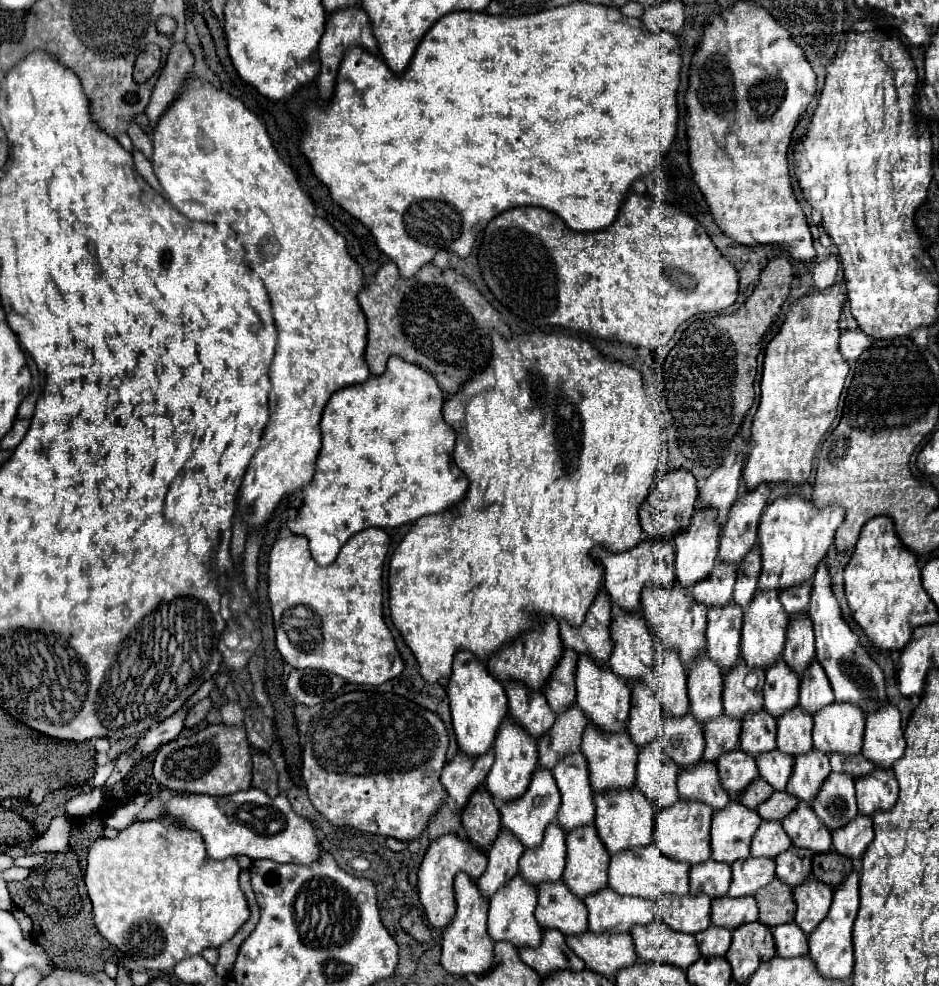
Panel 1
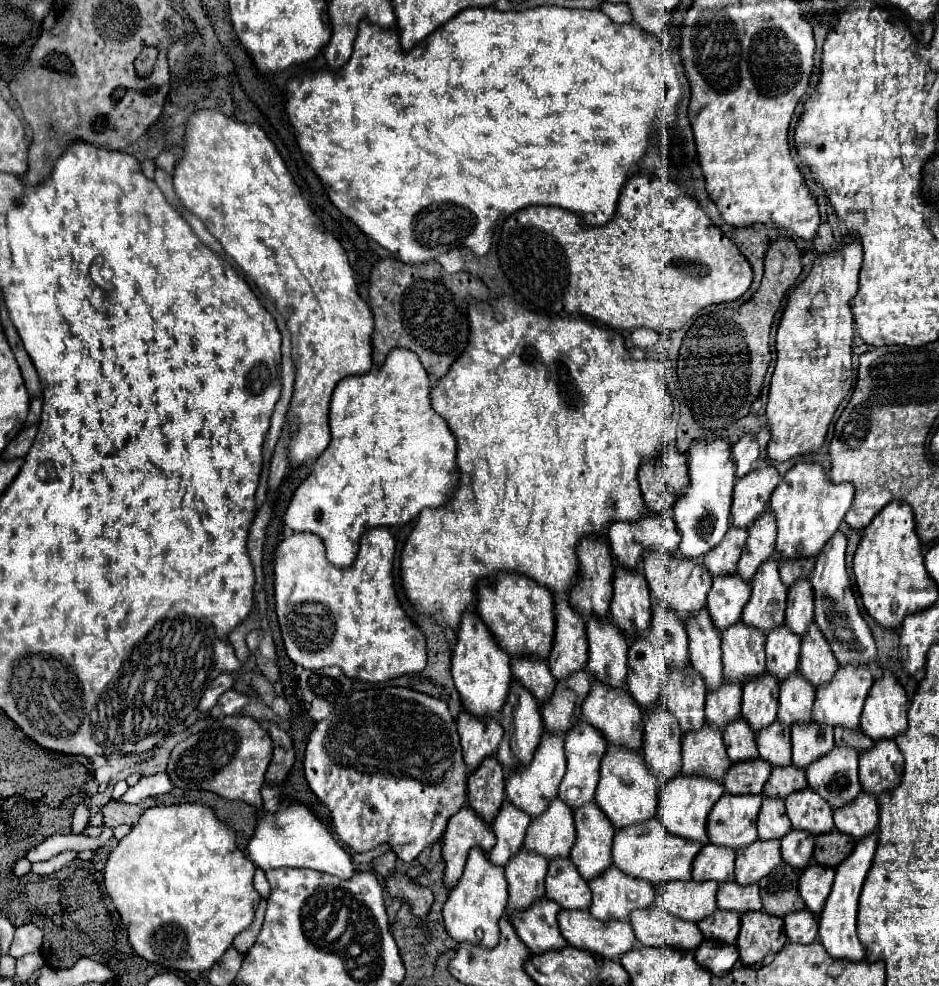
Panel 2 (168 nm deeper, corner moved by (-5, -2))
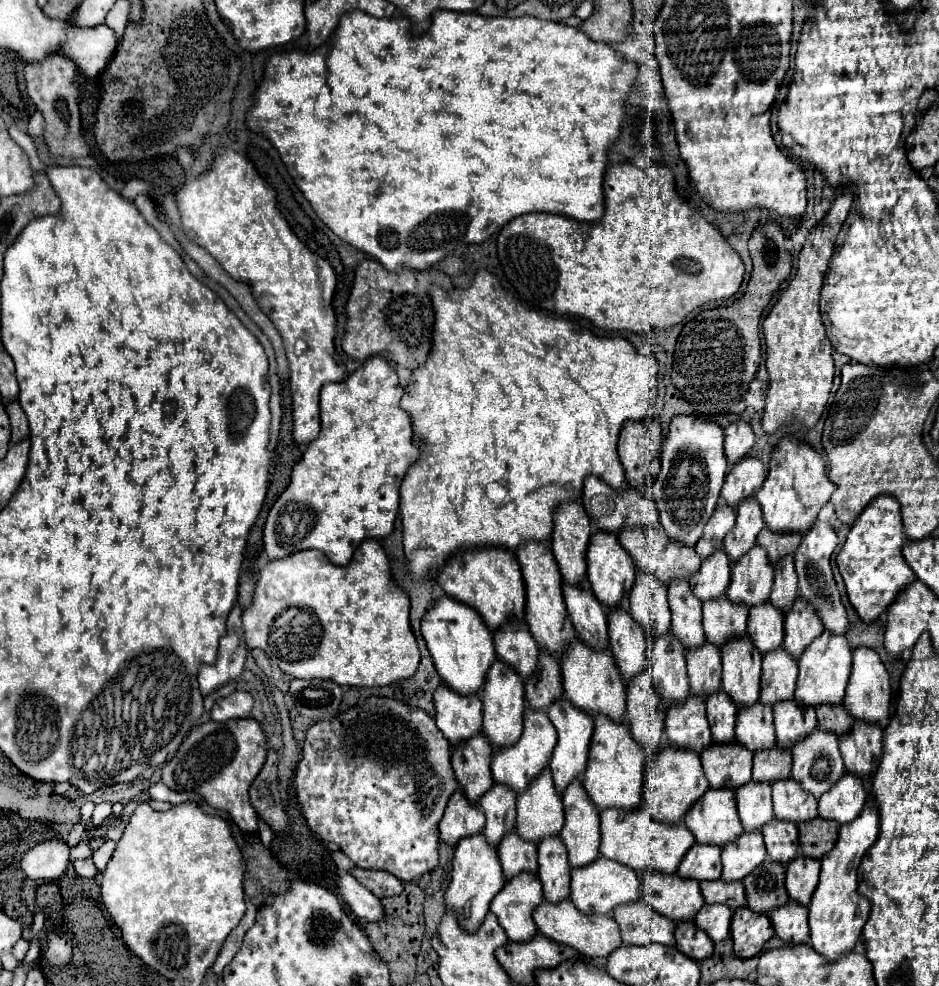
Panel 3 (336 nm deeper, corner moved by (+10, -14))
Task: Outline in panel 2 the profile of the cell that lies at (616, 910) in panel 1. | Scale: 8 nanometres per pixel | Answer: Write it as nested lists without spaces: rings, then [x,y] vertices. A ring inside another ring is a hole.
[[[615,866],[607,874],[599,874],[599,880],[591,880],[589,888],[593,892],[589,912],[599,920],[627,920],[635,908],[649,908],[655,902],[655,888],[651,884],[631,880],[631,876],[623,876]]]

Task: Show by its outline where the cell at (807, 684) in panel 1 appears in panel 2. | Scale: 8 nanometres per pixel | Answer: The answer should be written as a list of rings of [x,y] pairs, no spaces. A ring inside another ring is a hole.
[[[813,622],[811,628],[807,630],[807,636],[801,638],[799,670],[813,686],[819,686],[833,678],[835,668],[837,668],[837,660],[825,636],[819,632],[819,626]]]

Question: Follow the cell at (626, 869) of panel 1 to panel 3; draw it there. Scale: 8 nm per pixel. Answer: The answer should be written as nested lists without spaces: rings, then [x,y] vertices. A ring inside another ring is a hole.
[[[644,804],[636,812],[601,812],[600,816],[600,856],[616,860],[638,874],[648,874],[652,870],[674,874],[684,854],[692,844],[696,844],[684,824],[680,824],[680,828],[664,828],[664,824],[656,824],[652,816],[648,816],[648,808],[644,808]]]

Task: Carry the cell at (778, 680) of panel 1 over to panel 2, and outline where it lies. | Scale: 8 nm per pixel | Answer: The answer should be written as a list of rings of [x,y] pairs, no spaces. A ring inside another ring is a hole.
[[[787,624],[767,634],[765,650],[767,650],[767,672],[771,672],[777,680],[785,680],[787,676],[797,672],[801,638],[795,636],[787,628]]]

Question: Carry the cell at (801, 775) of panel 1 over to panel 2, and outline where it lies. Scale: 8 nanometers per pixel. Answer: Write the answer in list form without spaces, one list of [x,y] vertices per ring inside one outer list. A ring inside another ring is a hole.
[[[815,720],[807,728],[791,730],[793,744],[793,764],[797,768],[807,768],[819,756],[825,756],[833,748],[833,728],[819,728]]]

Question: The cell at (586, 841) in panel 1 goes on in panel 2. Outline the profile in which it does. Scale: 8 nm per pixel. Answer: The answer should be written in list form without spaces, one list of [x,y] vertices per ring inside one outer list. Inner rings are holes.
[[[595,802],[573,812],[577,840],[571,848],[571,860],[585,880],[591,880],[611,866],[611,846],[615,828],[607,824]]]

